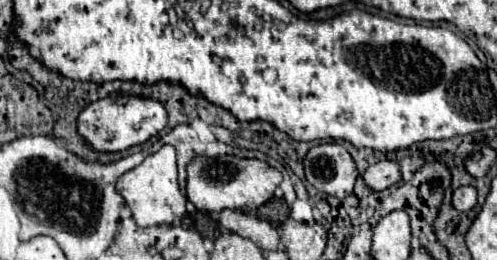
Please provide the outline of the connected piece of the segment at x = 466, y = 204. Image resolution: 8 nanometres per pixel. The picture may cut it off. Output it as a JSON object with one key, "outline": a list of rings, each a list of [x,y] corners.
{"outline":[[[461,186],[453,192],[451,204],[459,212],[469,212],[477,204],[477,190],[473,186]]]}

